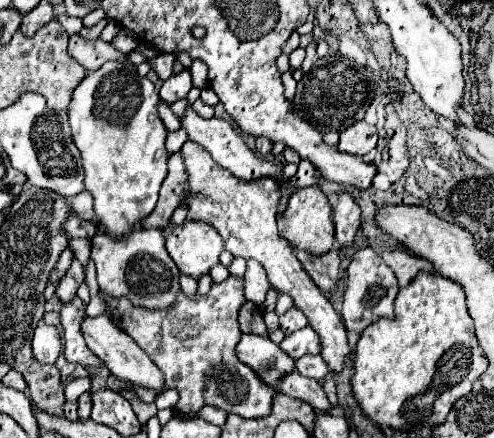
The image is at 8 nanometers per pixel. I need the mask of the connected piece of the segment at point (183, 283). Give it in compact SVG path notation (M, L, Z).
M180 274L179 283L185 295L193 296L197 292L197 281L190 276Z

